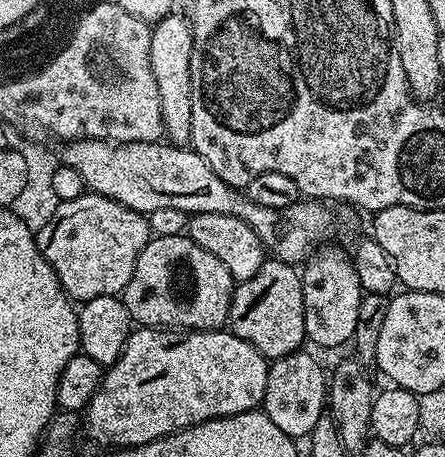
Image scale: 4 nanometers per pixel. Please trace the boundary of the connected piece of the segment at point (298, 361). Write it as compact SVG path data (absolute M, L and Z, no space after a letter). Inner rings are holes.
M299 349L273 360L266 368L266 388L260 404L261 410L280 429L280 433L295 441L305 440L314 432L316 421L324 418L324 408L328 403L328 375L322 367L306 352Z

